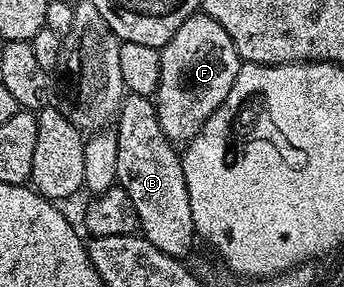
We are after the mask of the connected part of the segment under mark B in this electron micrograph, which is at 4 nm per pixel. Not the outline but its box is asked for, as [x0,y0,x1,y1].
[114,94,198,260]

